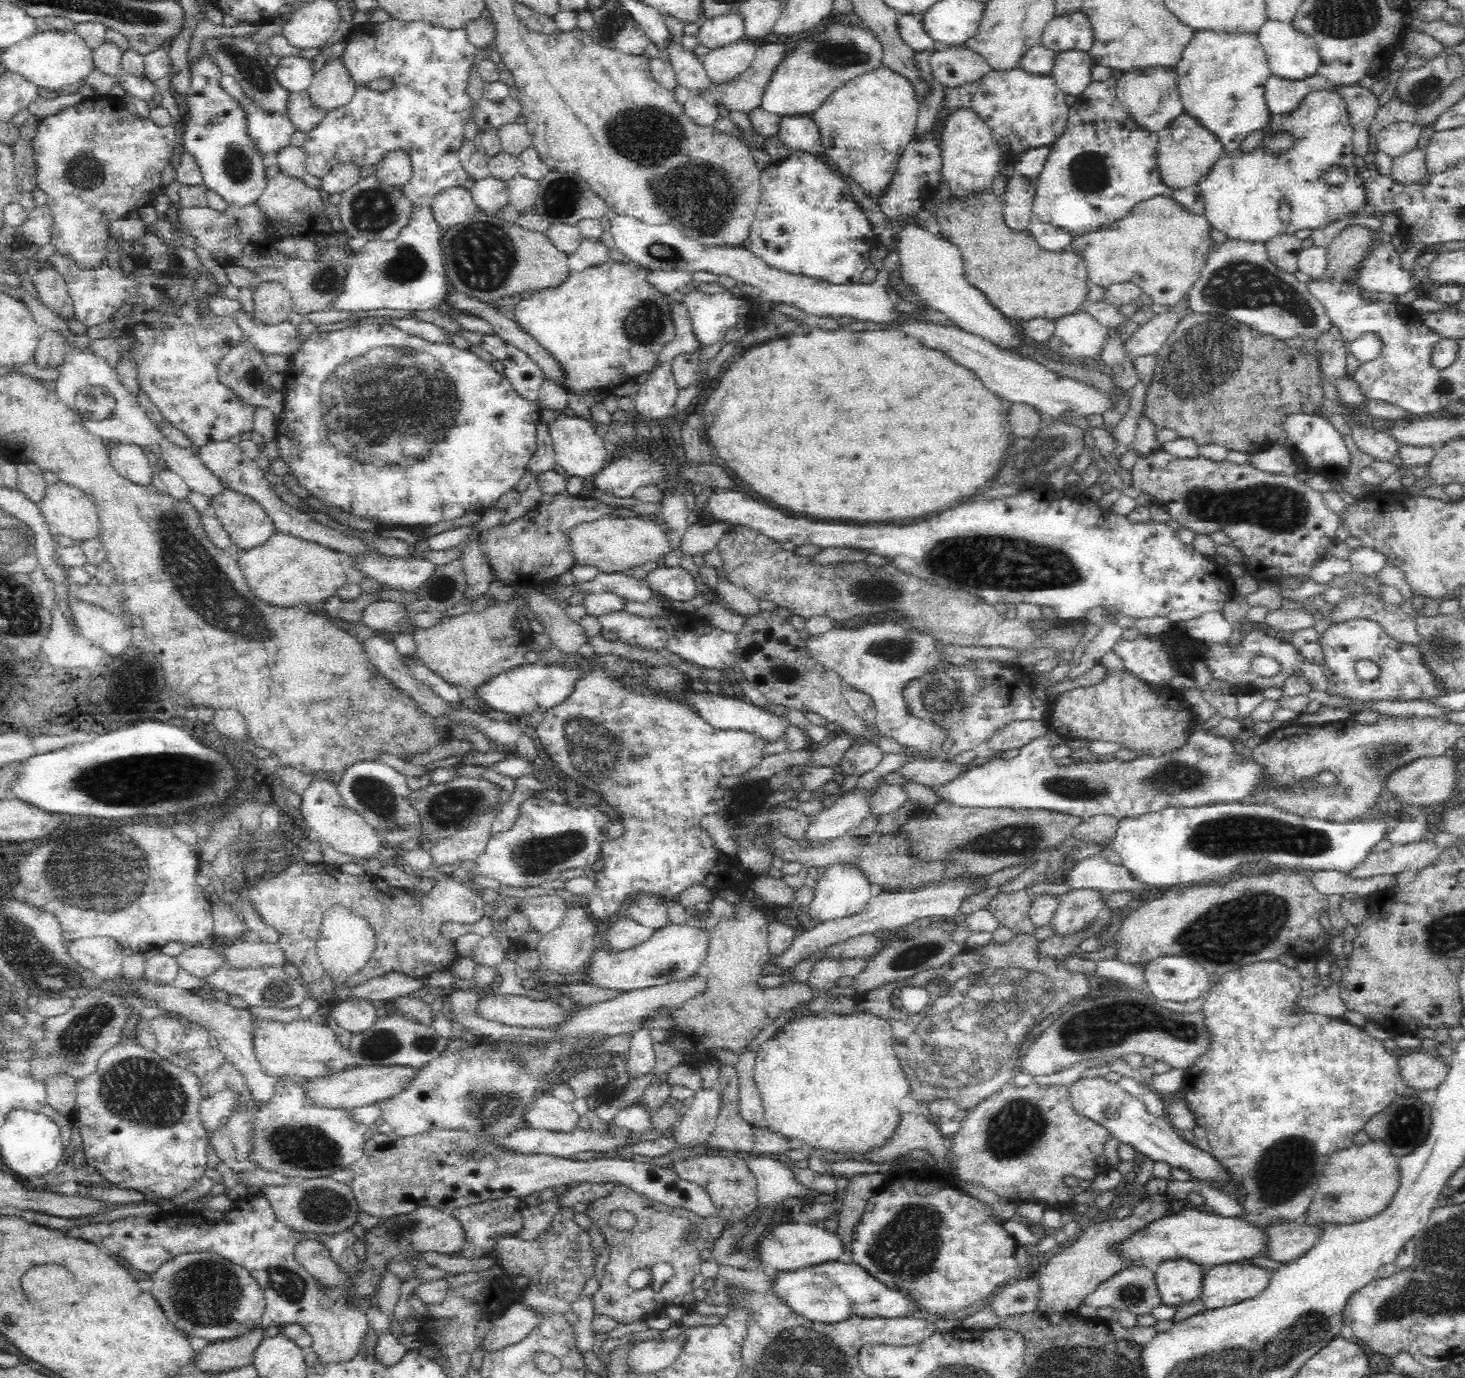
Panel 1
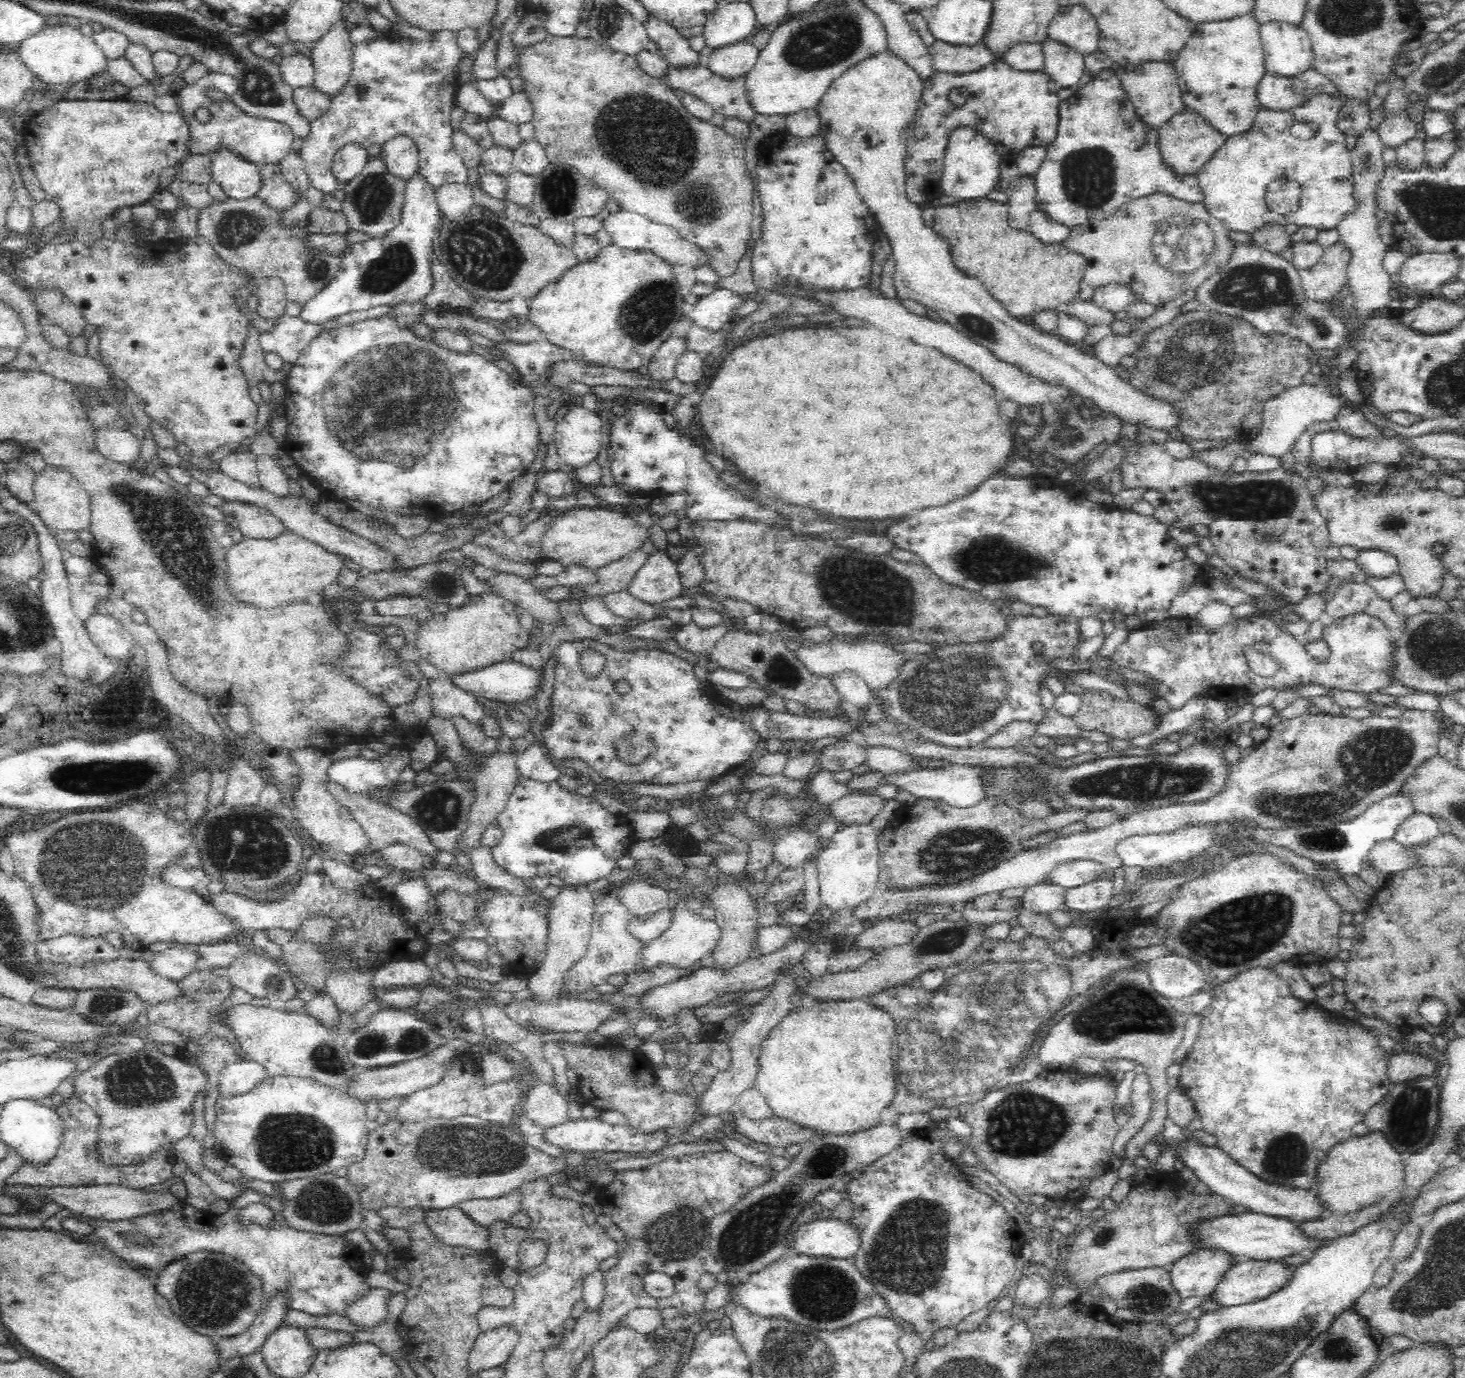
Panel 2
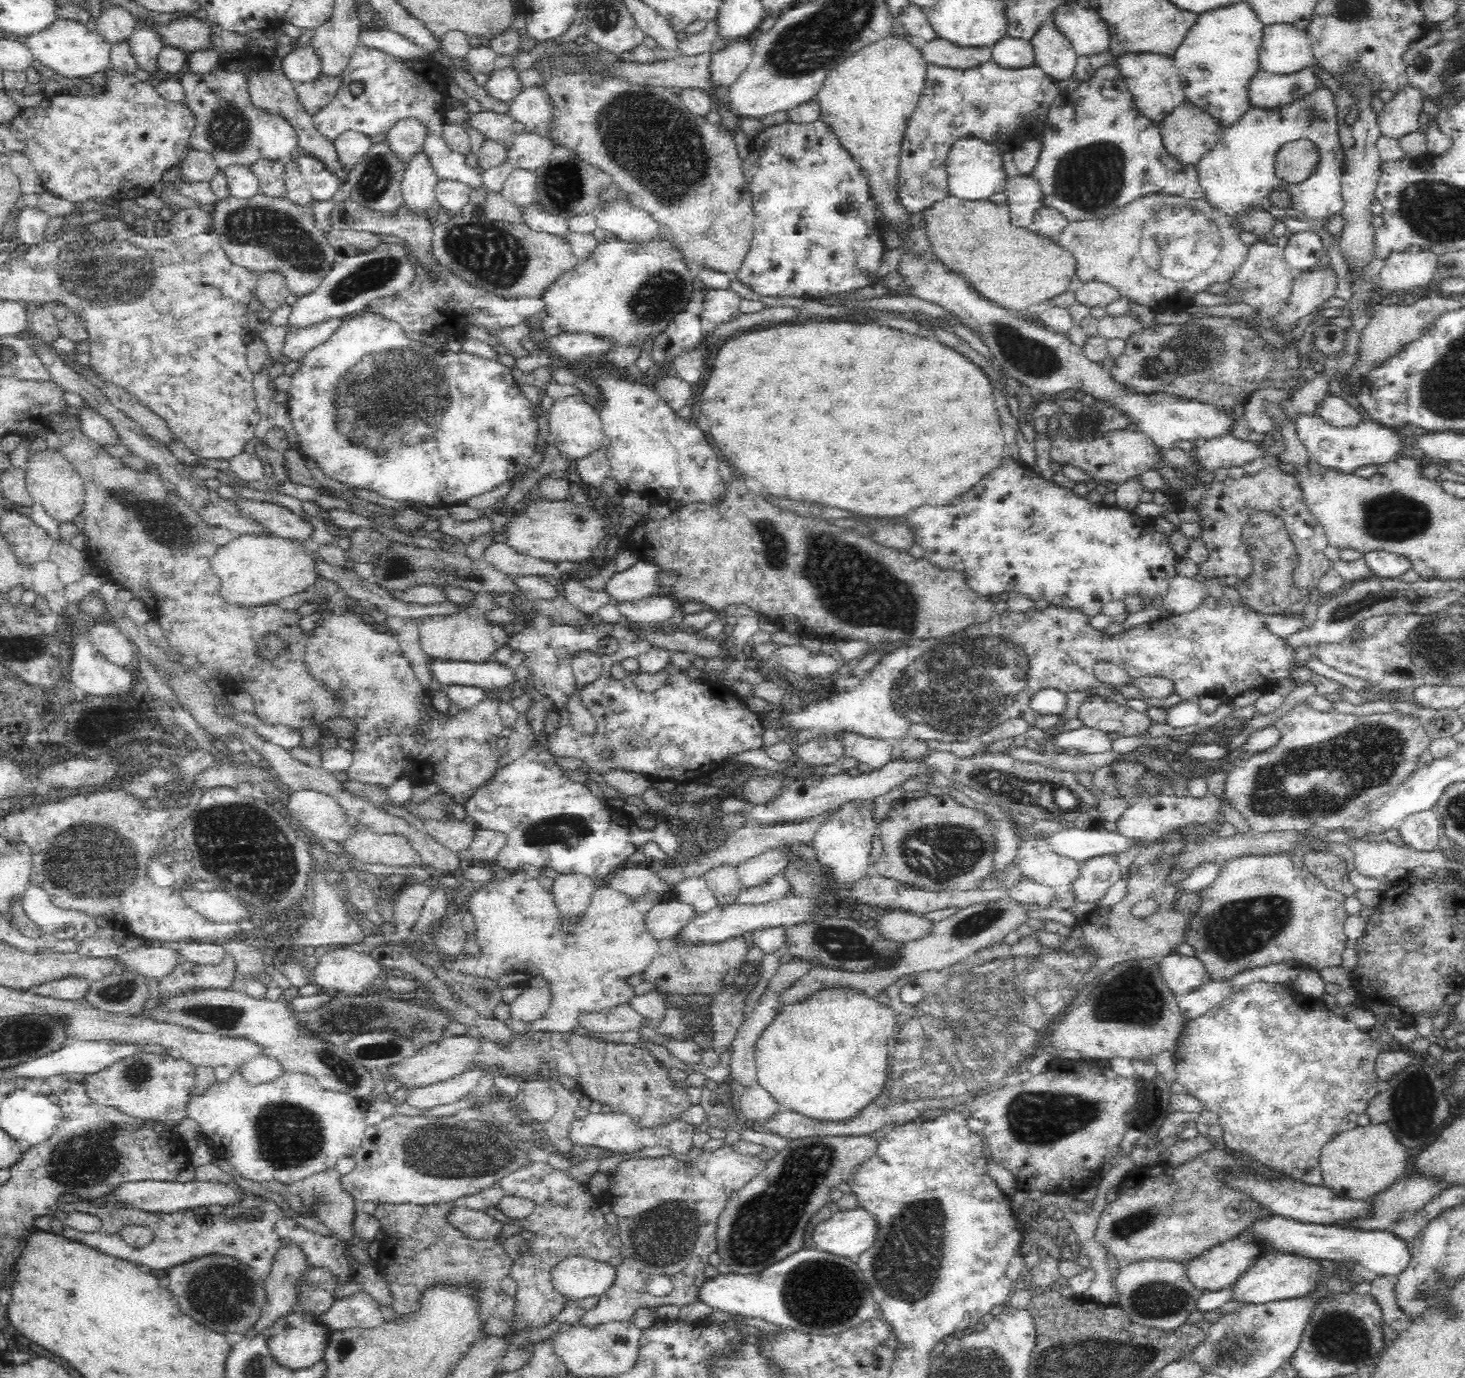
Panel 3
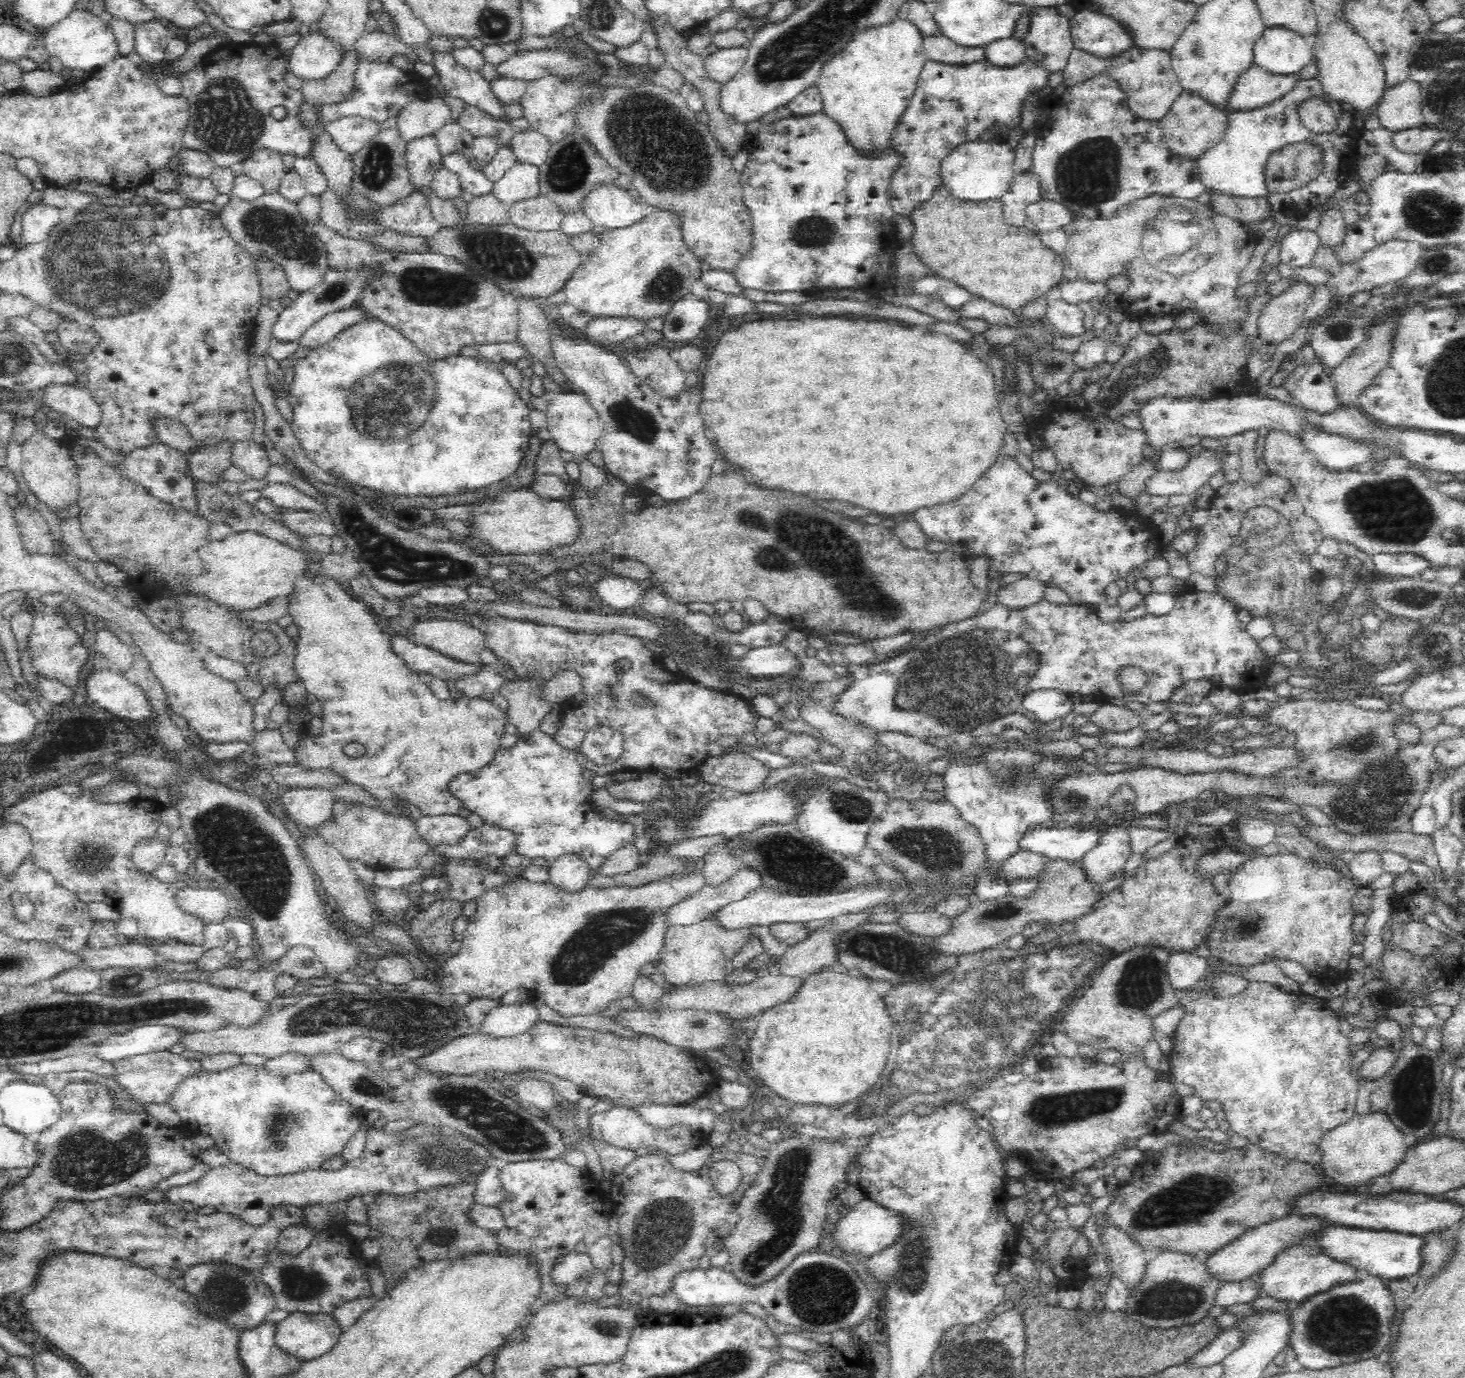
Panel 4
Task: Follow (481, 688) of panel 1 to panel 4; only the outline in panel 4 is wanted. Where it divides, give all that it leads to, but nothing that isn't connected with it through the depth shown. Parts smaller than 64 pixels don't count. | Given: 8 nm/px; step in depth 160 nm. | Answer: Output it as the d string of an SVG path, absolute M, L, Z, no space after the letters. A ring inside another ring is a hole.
M402 634L389 636L389 641L392 652L417 674L428 673L442 680L454 681L477 669L477 665L458 662L427 646L412 643Z

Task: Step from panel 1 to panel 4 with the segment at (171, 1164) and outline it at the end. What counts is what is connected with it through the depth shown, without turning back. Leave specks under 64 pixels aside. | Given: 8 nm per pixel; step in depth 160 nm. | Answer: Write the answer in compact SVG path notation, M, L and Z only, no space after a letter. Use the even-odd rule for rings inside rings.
M158 1051L147 1054L138 1054L116 1060L113 1063L114 1078L124 1090L133 1096L136 1101L142 1104L165 1103L171 1092L179 1085L179 1082L186 1077L196 1074L200 1070L201 1060L188 1060L181 1054L174 1052Z

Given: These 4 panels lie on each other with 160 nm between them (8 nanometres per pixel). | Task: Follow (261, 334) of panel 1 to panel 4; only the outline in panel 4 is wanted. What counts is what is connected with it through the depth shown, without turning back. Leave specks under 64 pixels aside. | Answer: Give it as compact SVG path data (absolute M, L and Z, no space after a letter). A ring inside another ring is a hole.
M354 304L325 314L311 324L298 341L300 341L300 346L315 349L330 342L340 332L348 330L351 326L362 324L362 322L374 322L374 320L379 320L379 318L368 313L359 304Z

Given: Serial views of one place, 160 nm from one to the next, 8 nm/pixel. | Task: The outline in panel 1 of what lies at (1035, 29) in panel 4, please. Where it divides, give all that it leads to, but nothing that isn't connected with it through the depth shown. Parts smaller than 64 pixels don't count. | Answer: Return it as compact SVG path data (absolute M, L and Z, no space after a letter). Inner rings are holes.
M1065 50L1055 53L1050 77L1067 95L1080 94L1091 82L1093 63L1088 53Z

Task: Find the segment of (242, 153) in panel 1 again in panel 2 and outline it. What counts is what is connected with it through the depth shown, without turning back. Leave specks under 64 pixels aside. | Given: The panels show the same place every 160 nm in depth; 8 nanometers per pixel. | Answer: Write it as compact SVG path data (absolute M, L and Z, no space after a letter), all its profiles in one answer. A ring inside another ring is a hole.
M229 152L210 154L210 158L212 158L212 180L222 185L222 189L230 198L246 200L257 196L261 187L258 166Z

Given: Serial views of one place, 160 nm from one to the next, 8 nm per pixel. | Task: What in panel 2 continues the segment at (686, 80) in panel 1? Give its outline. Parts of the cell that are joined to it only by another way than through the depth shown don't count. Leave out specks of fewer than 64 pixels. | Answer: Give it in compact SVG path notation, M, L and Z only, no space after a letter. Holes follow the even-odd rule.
M652 13L643 22L645 31L657 48L666 56L669 66L697 65L700 63L698 52L694 52L686 38L678 33L676 27L657 18Z

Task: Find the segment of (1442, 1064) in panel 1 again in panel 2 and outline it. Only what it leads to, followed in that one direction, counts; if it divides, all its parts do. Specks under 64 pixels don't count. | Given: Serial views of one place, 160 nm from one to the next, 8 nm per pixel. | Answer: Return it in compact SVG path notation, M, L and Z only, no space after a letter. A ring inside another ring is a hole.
M1406 1050L1387 1060L1386 1072L1395 1085L1419 1076L1436 1076L1436 1064L1425 1056L1416 1055Z

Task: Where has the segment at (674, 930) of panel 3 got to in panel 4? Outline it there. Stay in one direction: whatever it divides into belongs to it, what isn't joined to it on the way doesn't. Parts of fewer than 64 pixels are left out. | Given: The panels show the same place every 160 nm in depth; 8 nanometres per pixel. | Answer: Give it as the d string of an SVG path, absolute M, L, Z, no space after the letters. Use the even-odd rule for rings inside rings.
M741 868L735 872L726 882L718 886L704 885L702 890L690 894L690 897L669 911L669 926L690 926L724 906L742 900L754 889L762 887L761 878L754 870Z

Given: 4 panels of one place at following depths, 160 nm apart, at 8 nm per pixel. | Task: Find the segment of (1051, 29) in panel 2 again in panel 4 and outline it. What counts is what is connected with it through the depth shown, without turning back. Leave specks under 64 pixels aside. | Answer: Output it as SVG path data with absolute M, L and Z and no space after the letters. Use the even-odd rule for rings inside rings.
M1090 10L1077 12L1070 21L1075 48L1100 58L1126 54L1135 46L1135 38L1128 26L1108 15Z

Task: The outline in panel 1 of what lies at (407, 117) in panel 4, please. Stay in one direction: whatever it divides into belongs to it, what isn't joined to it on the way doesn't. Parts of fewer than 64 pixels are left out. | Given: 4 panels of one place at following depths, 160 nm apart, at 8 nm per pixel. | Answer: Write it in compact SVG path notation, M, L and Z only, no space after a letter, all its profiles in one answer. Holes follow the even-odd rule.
M396 149L383 154L380 162L374 165L374 174L388 185L403 187L408 184L412 174L412 161L408 151Z

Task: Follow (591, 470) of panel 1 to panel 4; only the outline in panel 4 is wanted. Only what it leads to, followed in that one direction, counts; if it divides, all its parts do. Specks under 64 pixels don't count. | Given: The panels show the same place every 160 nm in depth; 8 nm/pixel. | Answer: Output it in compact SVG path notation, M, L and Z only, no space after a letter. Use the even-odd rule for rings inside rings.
M571 390L553 395L545 416L551 440L562 452L571 453L572 456L580 458L590 455L590 452L596 449L597 442L603 434L603 424L585 394Z

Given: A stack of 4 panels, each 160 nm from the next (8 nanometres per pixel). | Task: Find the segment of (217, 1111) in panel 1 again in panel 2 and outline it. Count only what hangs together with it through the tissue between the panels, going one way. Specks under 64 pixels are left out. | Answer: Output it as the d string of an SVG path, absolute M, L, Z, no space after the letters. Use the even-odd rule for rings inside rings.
M251 1059L230 1064L221 1070L218 1080L219 1096L244 1094L258 1086L268 1076L264 1064Z

